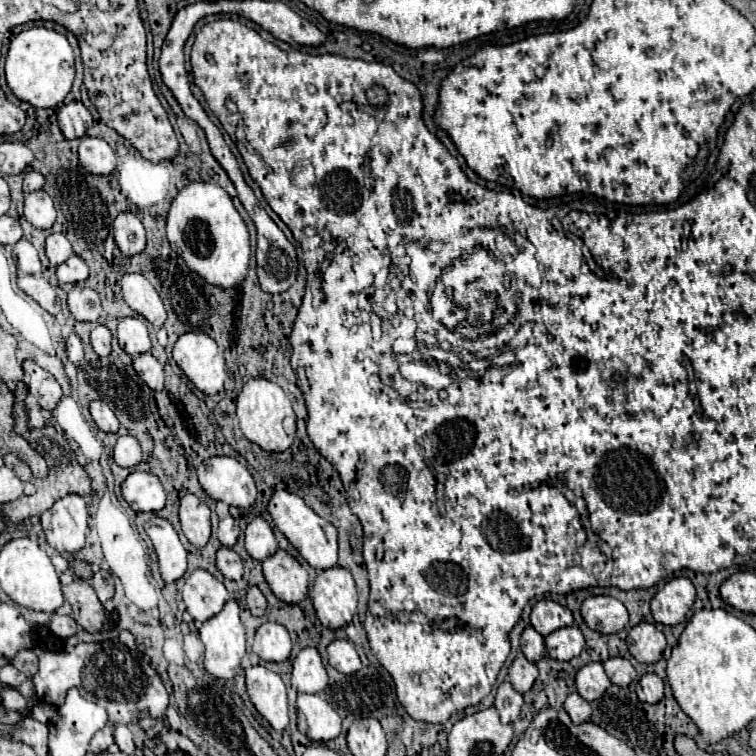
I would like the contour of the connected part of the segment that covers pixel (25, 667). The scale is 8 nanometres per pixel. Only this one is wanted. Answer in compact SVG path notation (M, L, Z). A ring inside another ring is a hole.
M32 649L19 651L11 663L26 676L34 676L38 672L38 657Z

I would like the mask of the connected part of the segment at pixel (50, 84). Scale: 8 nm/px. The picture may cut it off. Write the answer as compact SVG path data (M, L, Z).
M32 27L12 39L6 55L4 71L6 71L6 83L10 91L20 101L26 101L36 109L56 107L62 105L64 97L72 89L74 53L64 35L46 27Z

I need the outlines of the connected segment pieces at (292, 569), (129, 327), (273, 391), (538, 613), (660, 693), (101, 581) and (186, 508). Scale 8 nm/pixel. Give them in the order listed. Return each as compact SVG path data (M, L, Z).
M278 549L272 557L262 563L264 579L268 581L272 593L288 603L300 603L308 593L308 573L306 569L286 551Z
M124 317L124 319L118 323L116 335L118 335L120 347L122 347L128 355L146 353L146 351L150 351L150 347L152 347L148 329L146 329L144 321L138 319L138 317Z
M262 377L250 379L240 391L236 405L238 405L238 419L244 437L256 443L258 447L262 447L264 451L276 451L276 453L286 451L296 439L296 415L292 411L290 399L276 383Z
M538 601L532 607L532 627L542 635L550 635L554 629L562 629L562 627L570 627L574 623L570 609L562 607L560 603L554 601Z
M646 673L636 685L636 695L642 703L658 703L664 699L664 683L656 673Z
M104 569L96 571L94 577L90 579L90 583L92 583L92 587L94 587L94 591L96 591L96 595L98 595L98 599L102 603L112 599L112 595L114 595L114 579L112 579L112 575L108 571L104 571Z
M192 493L180 499L182 533L194 547L204 547L210 539L210 509Z

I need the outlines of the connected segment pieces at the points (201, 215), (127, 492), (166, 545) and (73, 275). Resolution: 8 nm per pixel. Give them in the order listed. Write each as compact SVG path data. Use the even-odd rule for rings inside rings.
M204 181L186 185L172 201L166 217L166 235L170 247L180 251L186 265L204 281L230 289L246 279L250 261L248 229L230 195L218 185Z
M134 471L122 483L122 497L134 511L158 513L166 503L166 493L156 475Z
M154 515L144 525L144 529L158 555L158 567L160 567L162 579L166 583L178 581L186 573L186 549L180 543L172 523L168 519Z
M72 255L62 265L58 265L58 281L60 283L80 283L88 279L88 265L82 257Z

